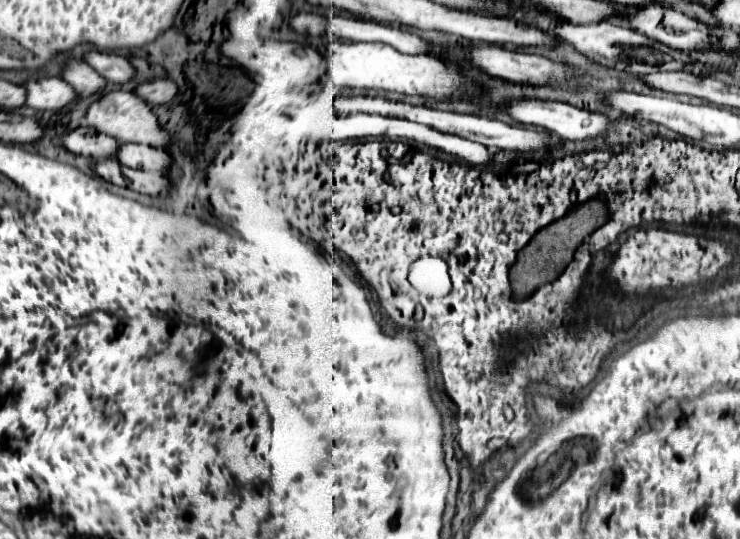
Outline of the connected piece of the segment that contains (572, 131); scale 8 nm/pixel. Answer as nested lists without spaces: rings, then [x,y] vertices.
[[[524,99],[524,101],[512,101],[508,107],[504,107],[510,117],[524,125],[536,125],[548,131],[558,133],[560,137],[568,141],[586,141],[586,139],[598,139],[604,137],[610,131],[610,119],[602,113],[592,113],[586,109],[572,107],[568,103],[552,103],[552,101],[536,101],[536,99]]]

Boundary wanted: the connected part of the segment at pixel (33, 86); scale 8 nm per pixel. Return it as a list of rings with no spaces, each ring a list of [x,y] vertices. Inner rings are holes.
[[[40,77],[26,83],[26,105],[36,111],[60,111],[78,99],[78,93],[64,79]]]

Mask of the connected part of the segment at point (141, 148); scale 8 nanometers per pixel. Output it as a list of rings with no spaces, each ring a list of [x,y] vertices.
[[[126,143],[118,151],[118,161],[132,169],[148,169],[156,173],[164,173],[168,167],[164,167],[164,149],[154,149],[148,145],[136,145]]]

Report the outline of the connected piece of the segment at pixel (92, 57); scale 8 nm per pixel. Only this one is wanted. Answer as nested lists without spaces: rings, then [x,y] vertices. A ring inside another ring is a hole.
[[[90,51],[86,55],[86,63],[92,65],[102,77],[106,77],[110,83],[124,85],[136,77],[134,65],[116,53],[100,53],[100,51]]]

